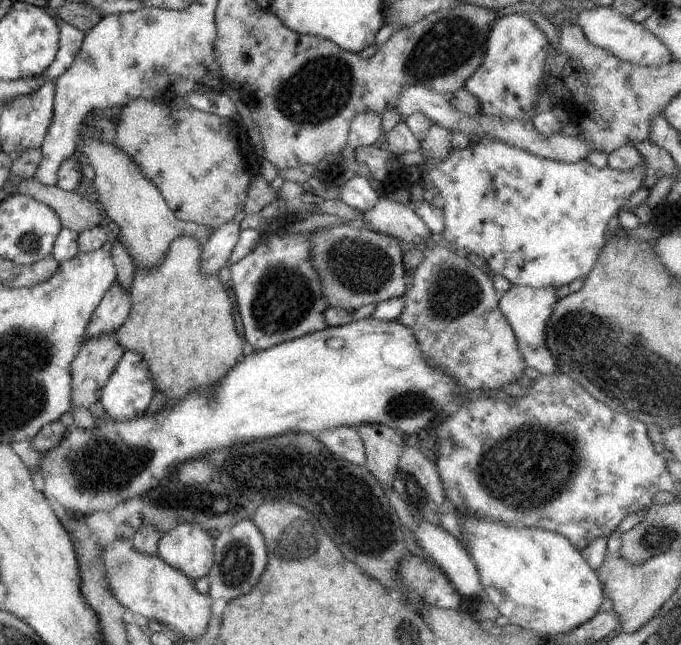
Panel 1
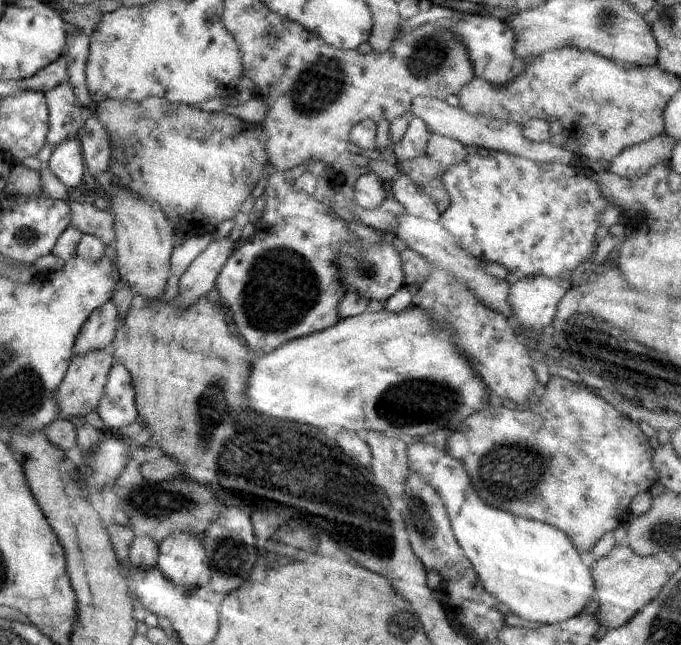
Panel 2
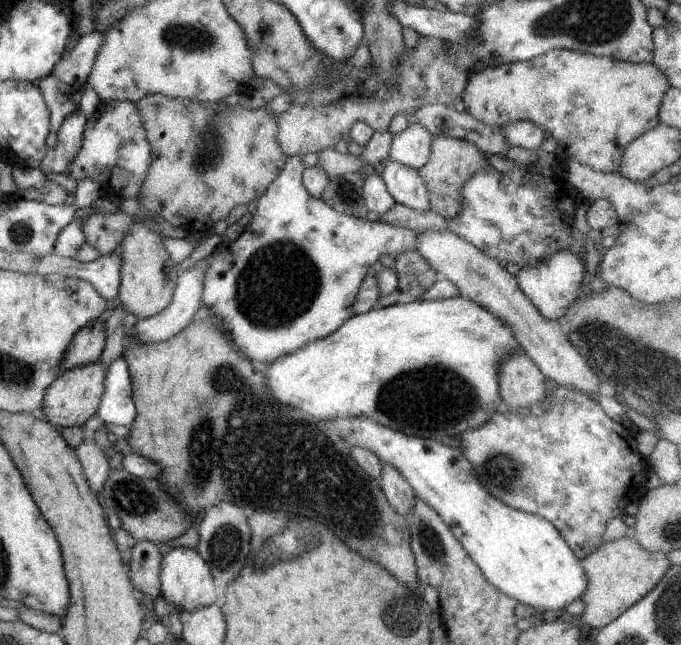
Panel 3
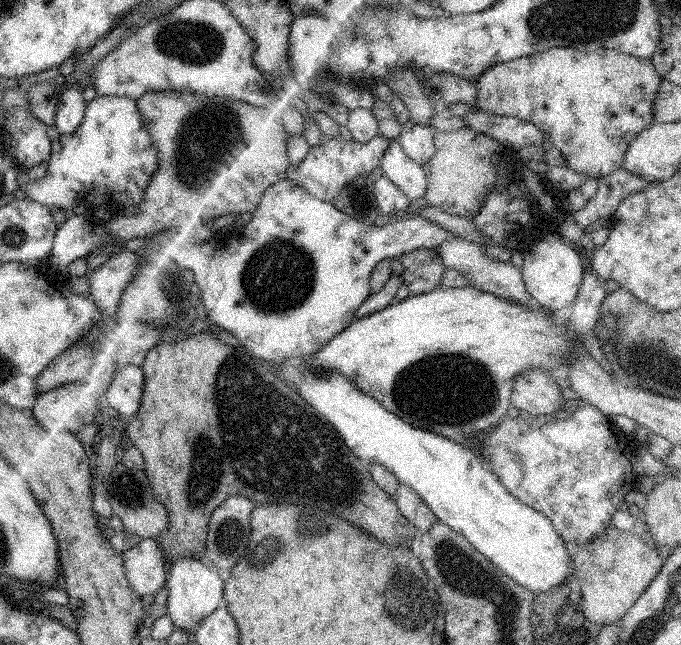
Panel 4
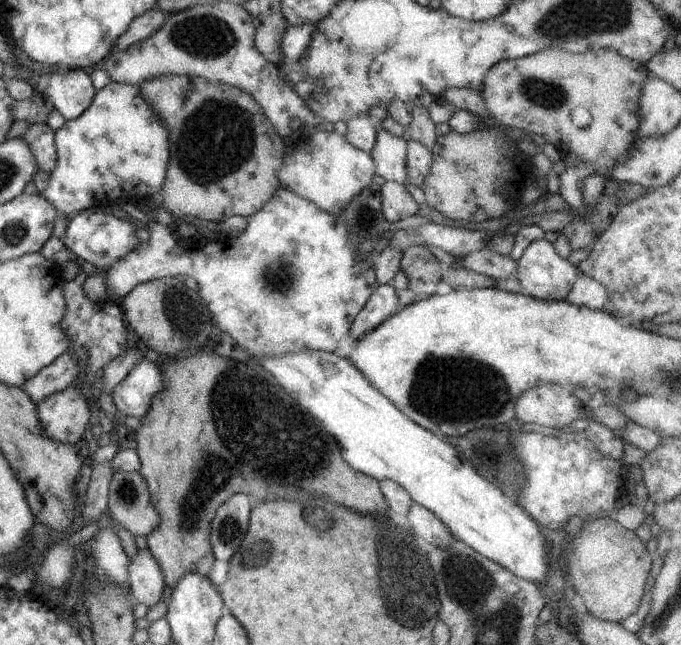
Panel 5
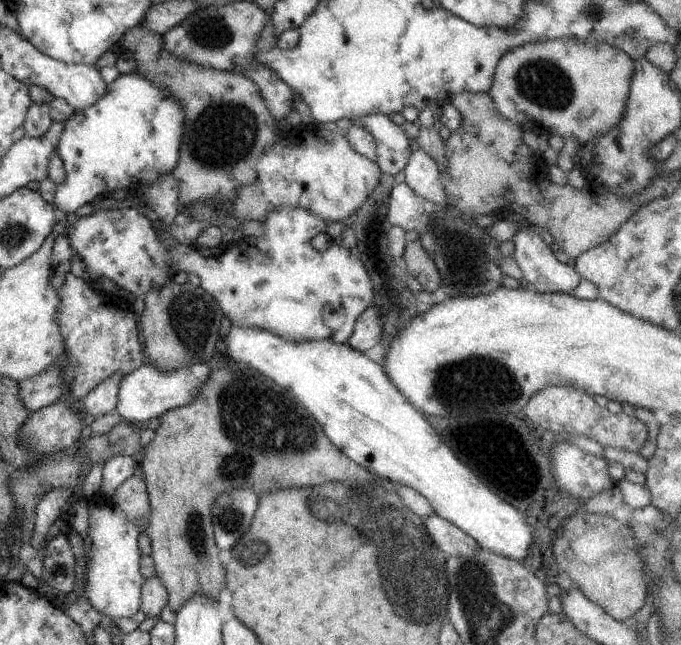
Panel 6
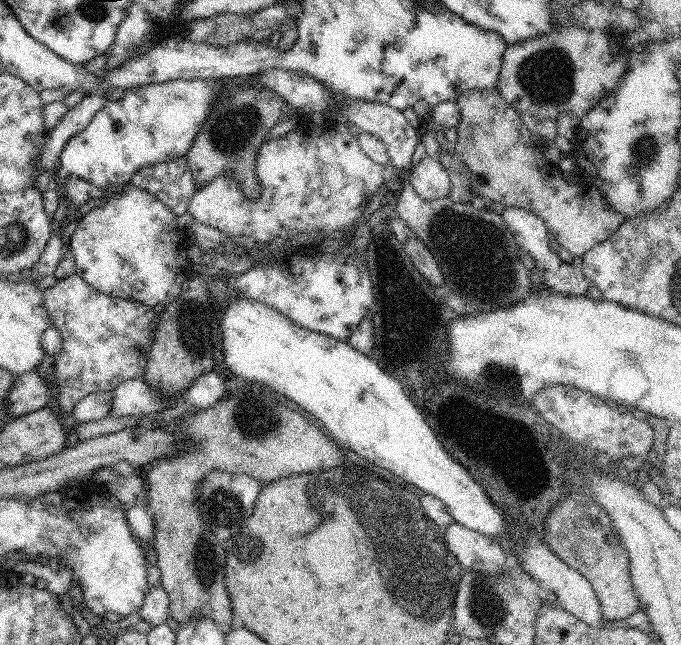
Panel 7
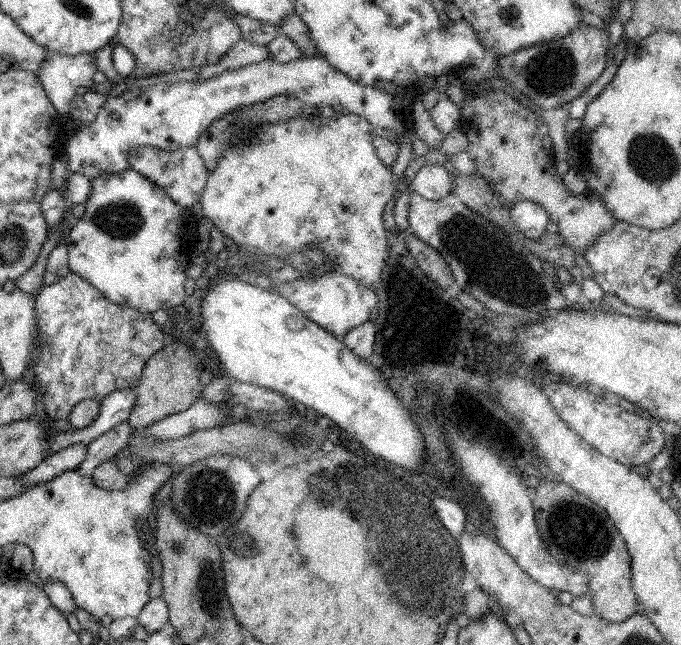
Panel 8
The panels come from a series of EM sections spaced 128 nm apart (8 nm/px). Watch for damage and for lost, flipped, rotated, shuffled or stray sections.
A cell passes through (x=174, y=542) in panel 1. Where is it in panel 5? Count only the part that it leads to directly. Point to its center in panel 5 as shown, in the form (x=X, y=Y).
(x=194, y=608)

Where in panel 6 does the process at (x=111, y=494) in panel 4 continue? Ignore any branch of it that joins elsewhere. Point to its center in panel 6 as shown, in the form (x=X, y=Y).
(x=131, y=498)

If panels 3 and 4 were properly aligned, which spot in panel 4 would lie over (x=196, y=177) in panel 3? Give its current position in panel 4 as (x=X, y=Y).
(x=194, y=181)

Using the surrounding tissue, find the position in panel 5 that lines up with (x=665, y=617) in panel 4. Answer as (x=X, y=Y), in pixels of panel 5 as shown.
(x=662, y=621)

